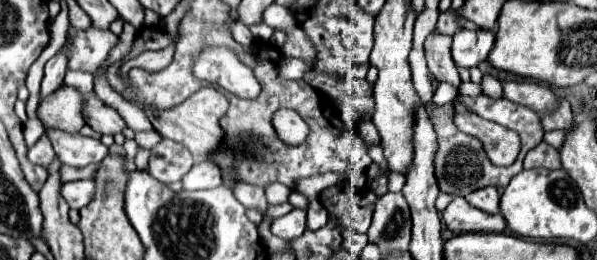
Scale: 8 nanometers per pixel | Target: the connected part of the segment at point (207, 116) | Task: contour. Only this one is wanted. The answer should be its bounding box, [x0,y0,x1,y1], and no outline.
[129,87,227,161]

